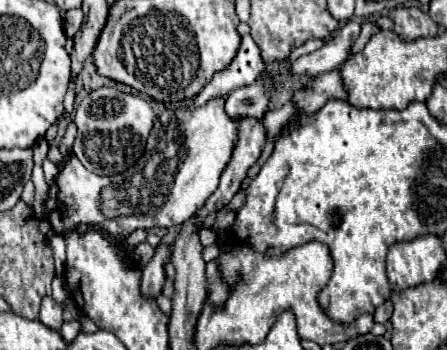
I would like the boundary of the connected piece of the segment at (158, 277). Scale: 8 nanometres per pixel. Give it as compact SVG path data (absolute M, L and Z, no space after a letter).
M168 244L158 246L154 258L150 260L148 266L144 266L142 270L142 280L140 280L140 290L144 294L144 298L156 298L162 292L162 284L166 280L164 274L164 264L170 260L170 252L168 252Z

